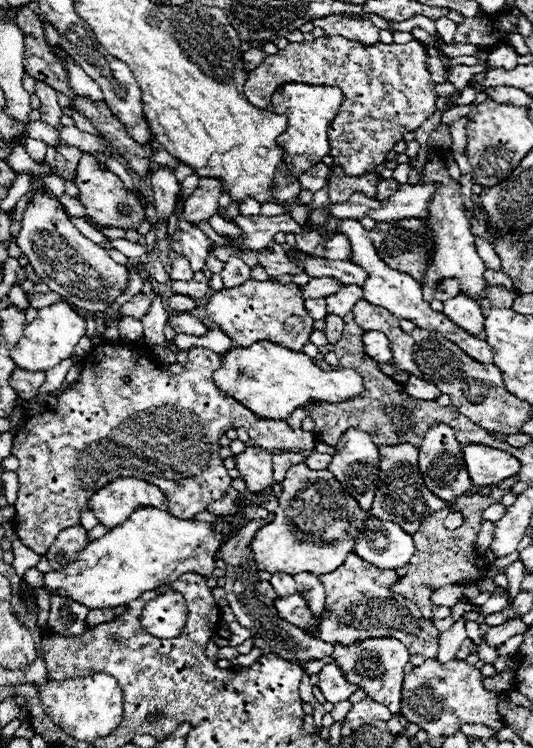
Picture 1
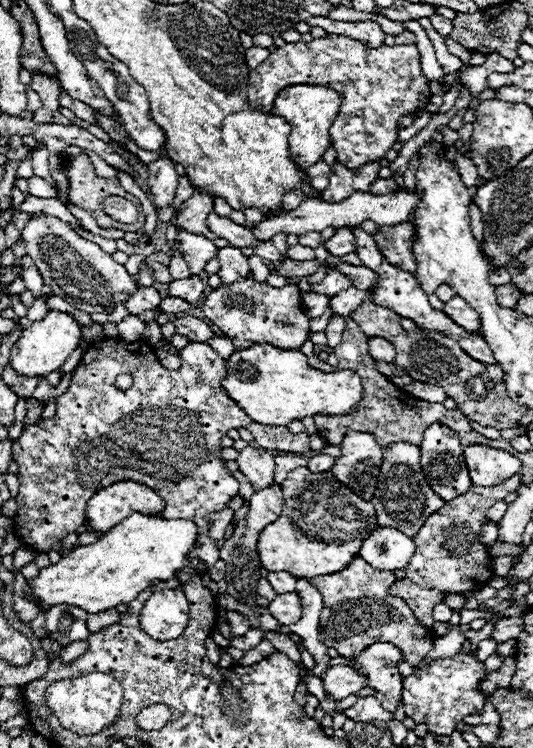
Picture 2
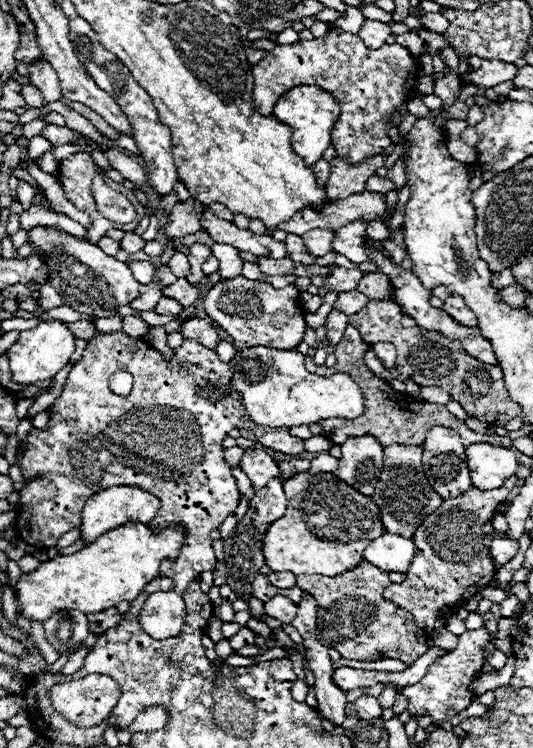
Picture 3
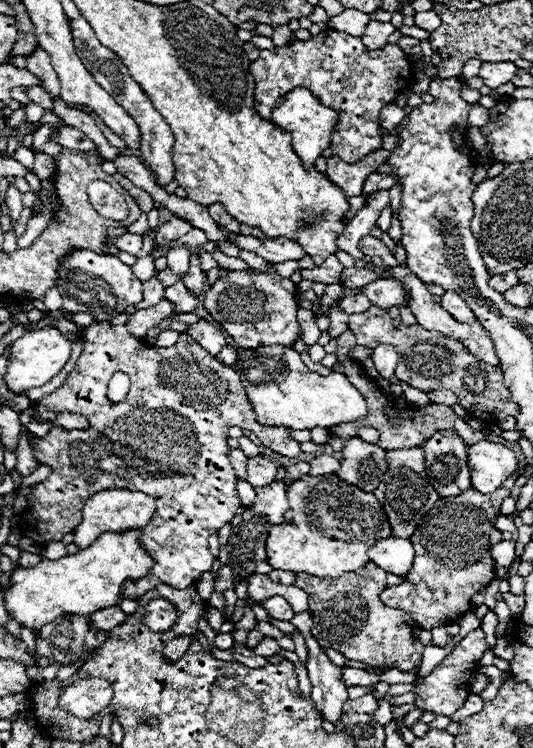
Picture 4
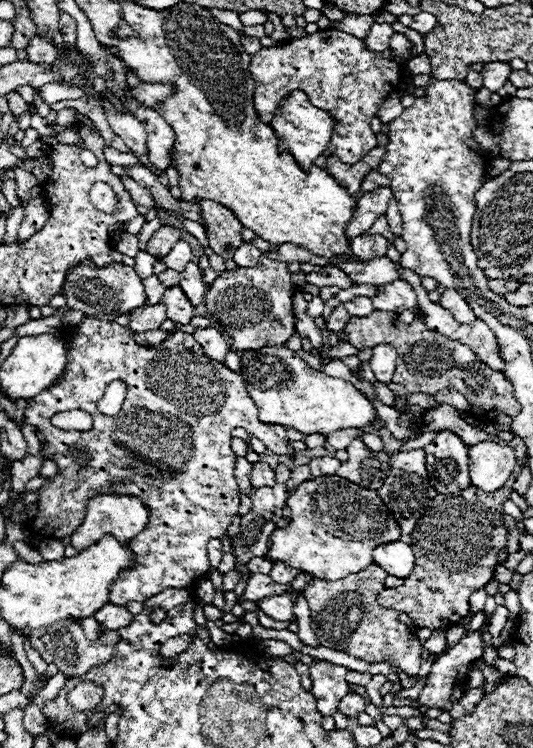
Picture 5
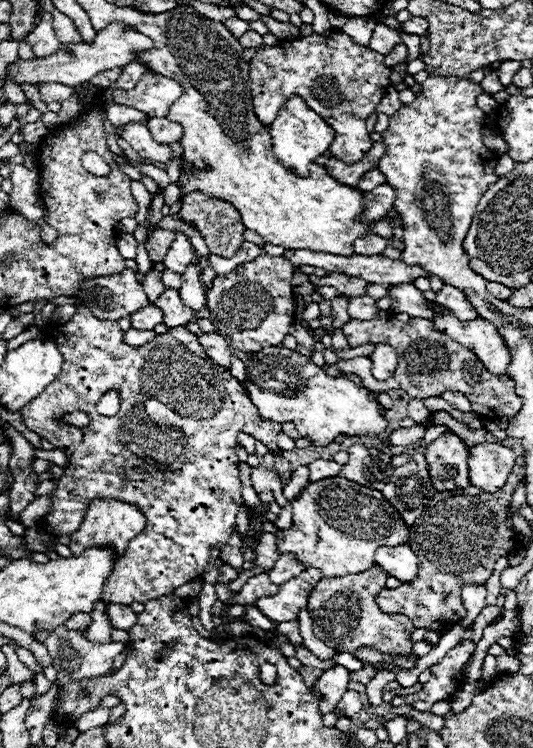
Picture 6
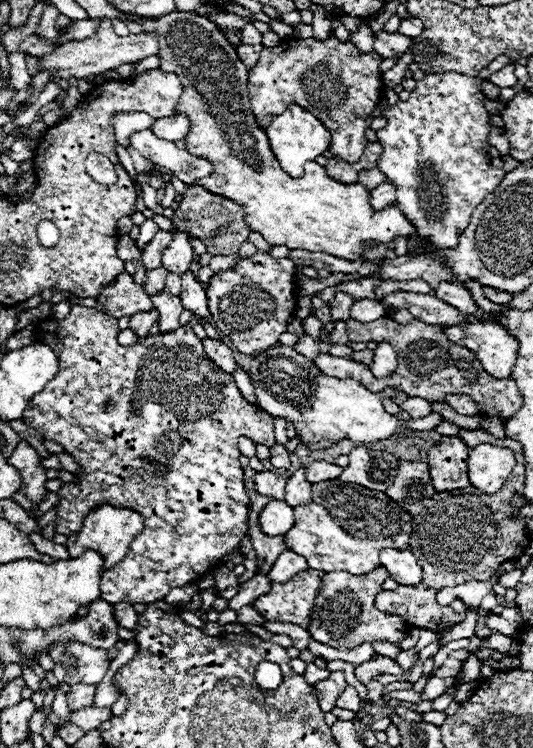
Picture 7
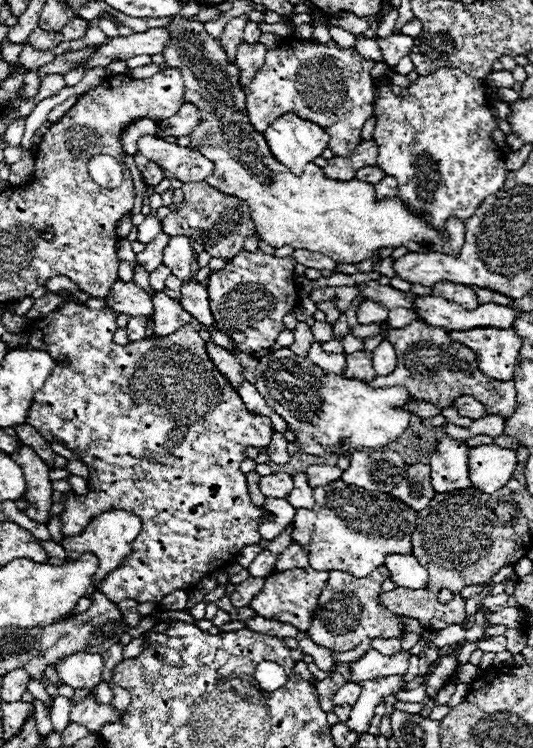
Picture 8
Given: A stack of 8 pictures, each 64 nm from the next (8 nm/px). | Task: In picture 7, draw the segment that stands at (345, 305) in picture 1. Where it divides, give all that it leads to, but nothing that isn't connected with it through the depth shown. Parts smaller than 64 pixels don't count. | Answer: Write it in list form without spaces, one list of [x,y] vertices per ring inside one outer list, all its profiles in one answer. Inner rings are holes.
[[[362,298],[362,300],[354,300],[354,304],[350,306],[350,316],[358,322],[372,322],[372,320],[386,316],[386,310],[382,308],[380,302]]]

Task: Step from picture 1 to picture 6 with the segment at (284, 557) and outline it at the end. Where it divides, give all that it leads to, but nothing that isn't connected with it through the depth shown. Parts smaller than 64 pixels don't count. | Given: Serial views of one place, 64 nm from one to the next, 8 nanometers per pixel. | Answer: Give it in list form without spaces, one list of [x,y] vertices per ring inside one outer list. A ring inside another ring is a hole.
[[[340,476],[322,478],[310,482],[300,496],[290,504],[292,526],[288,530],[276,532],[278,554],[294,554],[306,568],[318,568],[324,578],[336,578],[346,574],[358,574],[374,566],[374,552],[382,544],[404,544],[408,542],[408,530],[398,516],[398,512],[384,500],[380,490],[370,490],[366,486],[354,484]]]

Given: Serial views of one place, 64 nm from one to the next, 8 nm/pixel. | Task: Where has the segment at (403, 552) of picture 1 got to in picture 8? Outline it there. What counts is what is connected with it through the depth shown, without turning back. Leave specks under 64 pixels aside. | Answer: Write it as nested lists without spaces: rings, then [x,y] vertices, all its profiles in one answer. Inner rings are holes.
[[[386,554],[384,566],[390,572],[390,580],[402,588],[424,588],[428,580],[426,568],[412,554]]]

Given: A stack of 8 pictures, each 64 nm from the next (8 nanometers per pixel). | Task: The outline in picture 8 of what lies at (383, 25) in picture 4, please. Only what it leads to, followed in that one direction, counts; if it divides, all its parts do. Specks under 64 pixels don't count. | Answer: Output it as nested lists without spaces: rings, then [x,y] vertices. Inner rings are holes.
[[[392,34],[388,38],[376,38],[378,48],[382,52],[384,62],[388,62],[390,66],[396,66],[400,62],[400,58],[410,54],[410,48],[414,46],[414,40],[410,36],[404,34]]]

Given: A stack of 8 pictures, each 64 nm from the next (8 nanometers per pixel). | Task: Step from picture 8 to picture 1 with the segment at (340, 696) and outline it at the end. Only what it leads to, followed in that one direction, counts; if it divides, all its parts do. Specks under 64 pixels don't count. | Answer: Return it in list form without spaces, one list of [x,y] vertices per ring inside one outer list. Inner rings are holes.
[[[364,698],[356,704],[352,704],[352,710],[348,712],[346,720],[350,722],[352,730],[356,732],[360,726],[366,726],[366,724],[372,724],[376,720],[390,720],[390,710],[386,706],[382,706],[380,702],[376,700],[370,700],[370,698]]]

